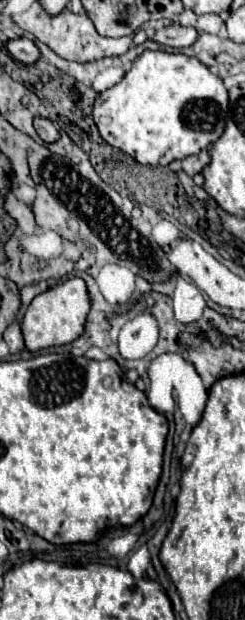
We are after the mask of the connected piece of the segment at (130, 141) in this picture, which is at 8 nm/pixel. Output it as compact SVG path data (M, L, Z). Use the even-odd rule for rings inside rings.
M145 51L117 85L97 95L93 121L111 147L131 155L137 163L169 165L215 143L225 129L227 107L229 99L223 81L195 57Z

